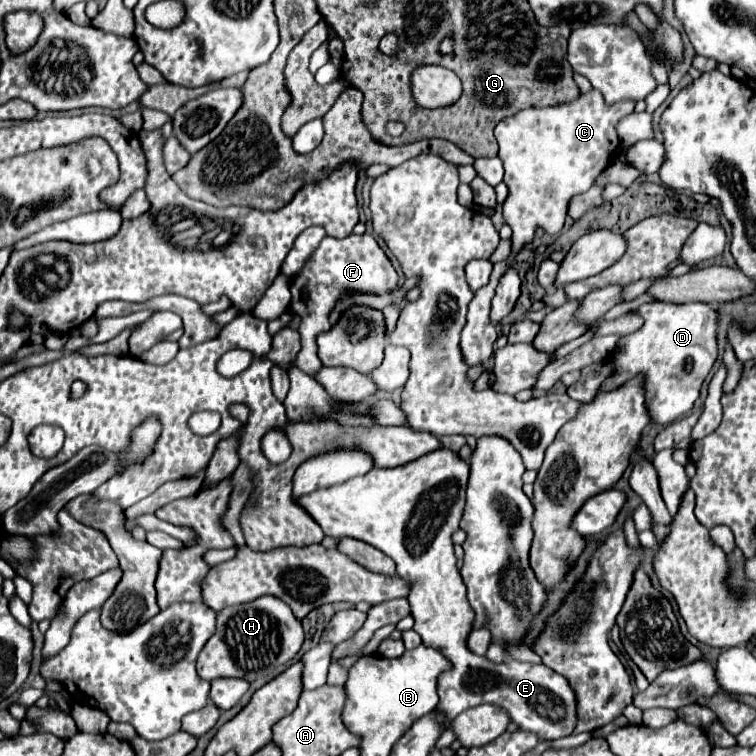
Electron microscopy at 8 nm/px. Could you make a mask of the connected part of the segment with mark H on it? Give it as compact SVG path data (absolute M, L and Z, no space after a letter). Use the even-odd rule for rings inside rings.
M273 595L259 597L251 603L241 603L227 607L217 613L215 635L207 641L197 659L197 675L213 681L219 677L235 677L253 683L277 667L293 659L303 645L303 627L301 621L289 611L289 605ZM229 631L229 645L225 633Z

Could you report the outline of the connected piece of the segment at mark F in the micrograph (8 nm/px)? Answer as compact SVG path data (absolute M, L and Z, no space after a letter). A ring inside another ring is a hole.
M349 235L345 239L333 239L325 237L311 259L307 261L307 267L299 271L295 277L291 277L291 303L289 311L293 315L301 317L299 323L299 335L301 335L301 351L297 355L297 367L305 371L307 375L313 375L321 369L321 361L317 357L317 335L323 331L329 331L329 313L337 305L339 299L351 293L369 293L369 295L385 295L395 291L399 285L399 275L393 269L391 261L387 259L385 251L377 245L375 237L365 235Z

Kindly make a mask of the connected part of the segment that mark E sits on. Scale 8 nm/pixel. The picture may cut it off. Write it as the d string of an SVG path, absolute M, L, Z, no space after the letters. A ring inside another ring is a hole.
M437 449L433 453L427 453L425 457L419 457L417 461L411 461L401 467L393 469L371 469L369 473L355 477L347 483L329 487L327 491L313 491L311 495L303 495L295 499L295 503L301 503L301 507L321 525L323 533L329 537L351 537L359 539L363 543L373 545L375 549L383 551L389 555L395 565L397 565L397 575L411 585L409 593L409 603L411 603L411 615L415 617L413 631L417 631L425 643L425 647L433 647L443 653L445 659L451 661L451 669L443 671L439 675L437 683L437 695L439 703L435 707L437 713L443 715L443 725L445 729L451 725L451 721L467 711L469 707L481 705L481 703L493 703L511 715L511 721L517 723L523 731L531 731L539 735L541 739L555 741L561 737L567 737L573 733L575 723L577 723L577 703L575 703L575 693L567 679L563 675L547 669L545 665L535 665L535 663L519 663L513 659L507 659L503 663L493 663L487 657L479 657L469 651L467 647L467 637L473 629L475 613L473 607L467 601L465 595L465 585L461 581L459 569L455 565L455 555L453 555L453 541L451 535L453 531L459 529L459 521L463 515L465 507L465 489L467 489L467 479L469 479L469 465L467 461L459 459L457 453L451 449Z

